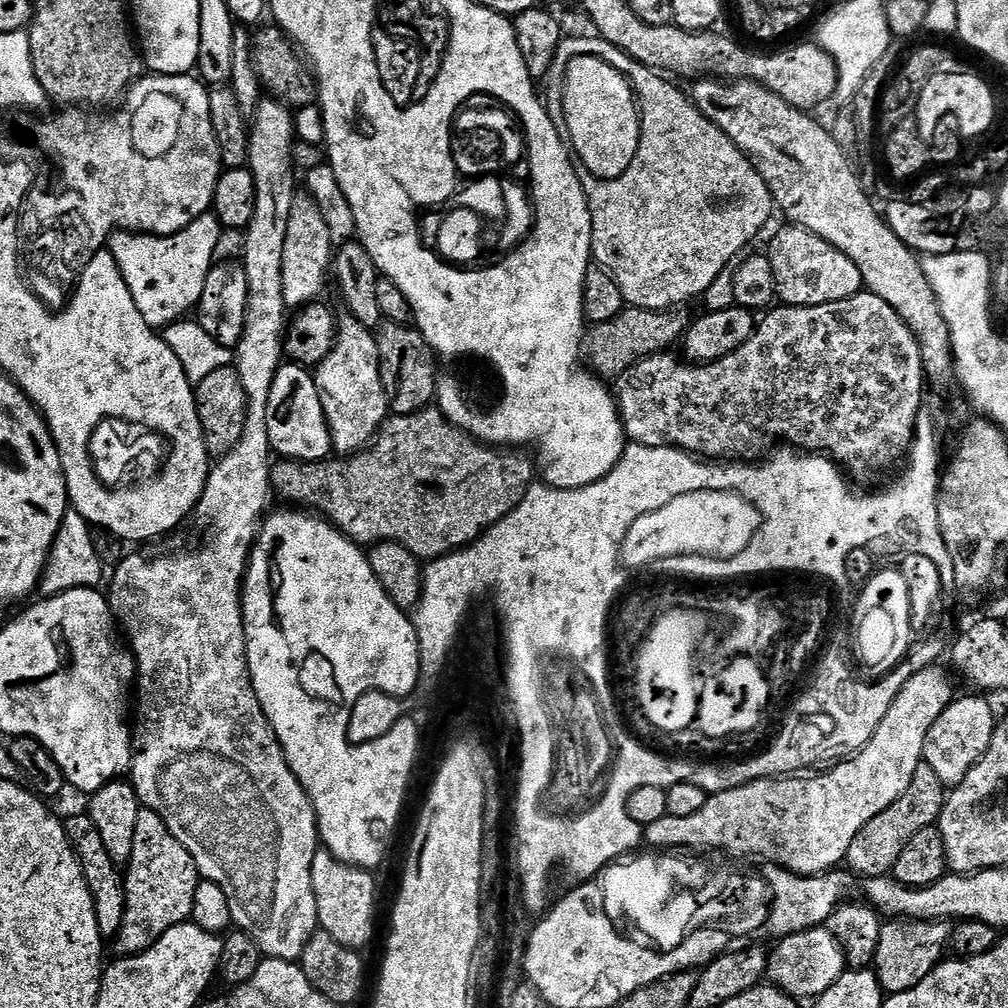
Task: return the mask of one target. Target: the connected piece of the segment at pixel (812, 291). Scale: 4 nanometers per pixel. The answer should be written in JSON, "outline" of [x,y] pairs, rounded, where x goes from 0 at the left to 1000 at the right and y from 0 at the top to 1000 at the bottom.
{"outline":[[[778,224],[760,247],[766,261],[768,290],[773,301],[783,306],[815,304],[850,293],[858,285],[853,264],[840,249],[832,250],[823,238],[798,226]]]}

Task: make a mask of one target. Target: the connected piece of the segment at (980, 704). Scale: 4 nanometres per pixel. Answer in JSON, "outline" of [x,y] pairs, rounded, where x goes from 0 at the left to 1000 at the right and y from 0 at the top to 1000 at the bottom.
{"outline":[[[964,689],[968,690],[945,693],[938,706],[923,720],[917,734],[916,757],[920,765],[926,766],[937,780],[947,780],[956,775],[958,768],[978,748],[988,726],[990,710],[984,707],[983,700],[972,691],[975,689]]]}

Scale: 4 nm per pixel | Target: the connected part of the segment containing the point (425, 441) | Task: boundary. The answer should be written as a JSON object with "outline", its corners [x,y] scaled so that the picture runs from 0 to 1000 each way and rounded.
{"outline":[[[418,407],[405,413],[392,413],[385,415],[379,422],[379,428],[372,434],[371,439],[364,446],[358,446],[344,454],[326,454],[320,458],[298,458],[294,464],[294,484],[298,492],[306,496],[305,503],[320,510],[320,513],[332,520],[347,536],[352,536],[358,542],[368,542],[378,538],[401,540],[418,558],[434,556],[453,544],[460,544],[465,539],[480,531],[488,521],[494,519],[500,512],[506,511],[518,498],[525,484],[530,479],[530,456],[523,452],[523,447],[513,446],[508,442],[485,442],[475,438],[471,434],[465,433],[458,426],[453,425],[440,413],[437,407]]]}

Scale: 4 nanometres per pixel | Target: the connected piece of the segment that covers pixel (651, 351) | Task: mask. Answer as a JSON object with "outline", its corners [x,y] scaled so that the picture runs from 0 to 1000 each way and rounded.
{"outline":[[[622,305],[613,310],[608,316],[601,318],[594,318],[584,330],[583,338],[581,341],[581,351],[585,353],[589,362],[588,366],[599,375],[603,373],[611,373],[610,375],[620,372],[624,366],[630,364],[630,361],[642,353],[648,353],[652,349],[662,348],[666,346],[667,341],[671,340],[680,332],[683,325],[682,316],[679,317],[678,313],[673,312],[671,308],[645,308],[630,305]]]}

